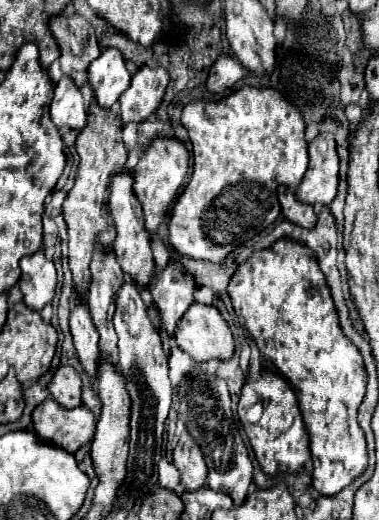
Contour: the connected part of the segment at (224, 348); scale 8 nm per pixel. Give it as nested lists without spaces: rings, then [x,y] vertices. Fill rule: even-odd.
[[[194,302],[180,318],[174,338],[194,362],[210,358],[228,360],[234,354],[234,336],[220,310],[212,304]]]

